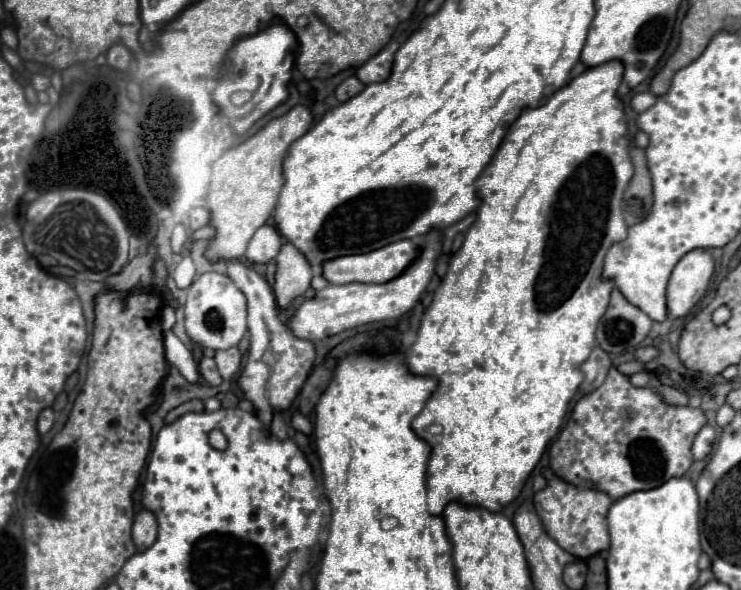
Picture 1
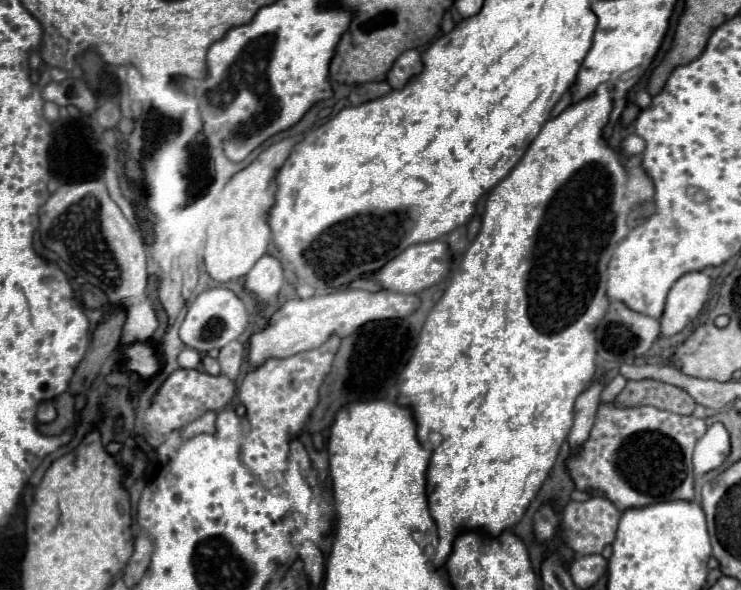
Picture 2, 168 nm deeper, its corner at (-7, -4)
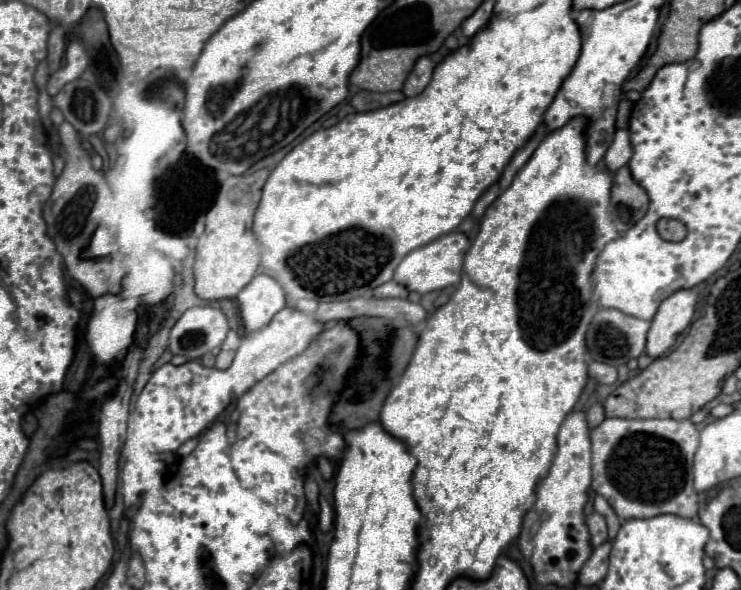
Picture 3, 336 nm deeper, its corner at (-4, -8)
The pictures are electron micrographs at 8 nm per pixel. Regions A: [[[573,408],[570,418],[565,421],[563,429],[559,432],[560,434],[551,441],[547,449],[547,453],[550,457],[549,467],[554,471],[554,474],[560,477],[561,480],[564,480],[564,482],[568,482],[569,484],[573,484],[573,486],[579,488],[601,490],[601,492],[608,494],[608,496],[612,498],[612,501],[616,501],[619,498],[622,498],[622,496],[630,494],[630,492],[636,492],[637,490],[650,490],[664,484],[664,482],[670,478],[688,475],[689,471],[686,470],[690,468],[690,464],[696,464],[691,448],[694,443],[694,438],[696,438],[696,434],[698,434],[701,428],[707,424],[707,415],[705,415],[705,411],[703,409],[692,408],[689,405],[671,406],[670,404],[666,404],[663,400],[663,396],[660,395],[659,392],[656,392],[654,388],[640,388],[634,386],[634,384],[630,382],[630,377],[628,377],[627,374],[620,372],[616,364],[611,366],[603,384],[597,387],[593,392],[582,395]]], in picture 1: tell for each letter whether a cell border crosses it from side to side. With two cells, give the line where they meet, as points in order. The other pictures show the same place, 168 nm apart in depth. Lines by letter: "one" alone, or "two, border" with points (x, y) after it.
A: one

